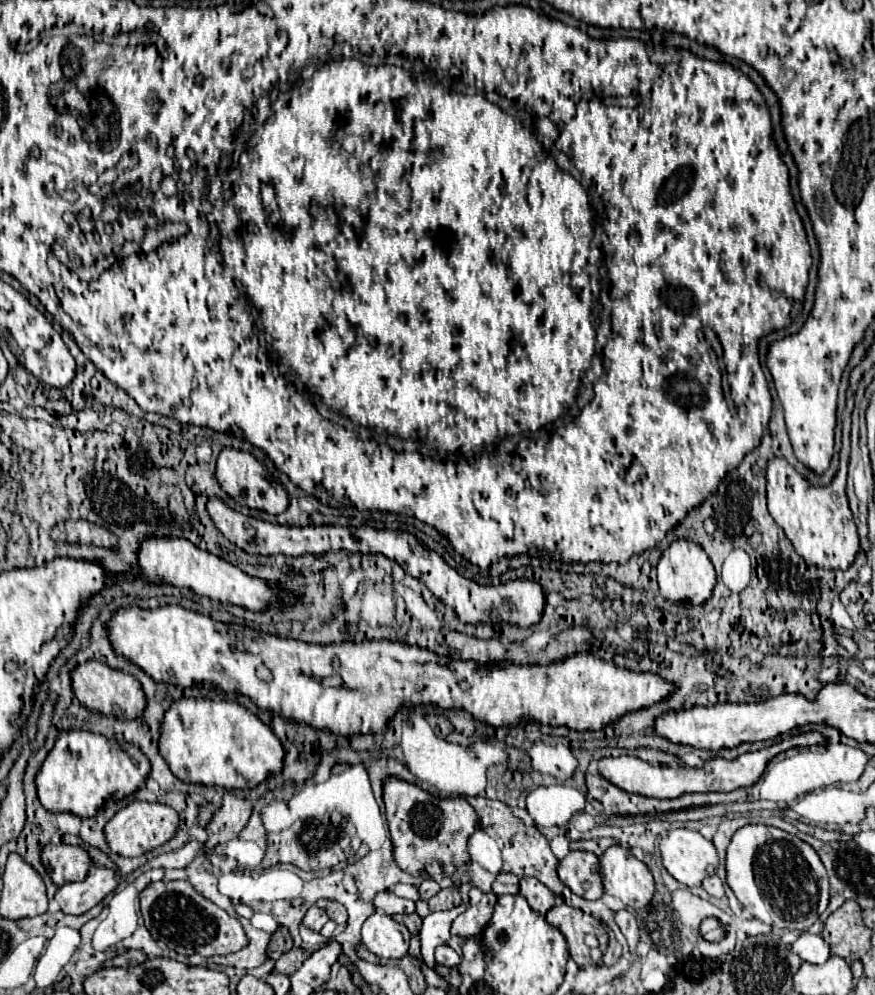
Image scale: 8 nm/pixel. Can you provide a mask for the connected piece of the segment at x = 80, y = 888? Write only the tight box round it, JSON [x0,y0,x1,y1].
[54,865,116,915]

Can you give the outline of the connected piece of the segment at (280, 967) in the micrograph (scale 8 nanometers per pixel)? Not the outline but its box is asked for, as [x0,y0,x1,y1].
[274,947,312,975]

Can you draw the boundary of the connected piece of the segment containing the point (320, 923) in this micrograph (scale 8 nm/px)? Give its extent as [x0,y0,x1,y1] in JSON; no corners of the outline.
[302,905,328,931]

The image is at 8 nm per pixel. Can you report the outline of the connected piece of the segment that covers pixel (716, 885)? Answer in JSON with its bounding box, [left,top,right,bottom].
[702,875,724,897]

